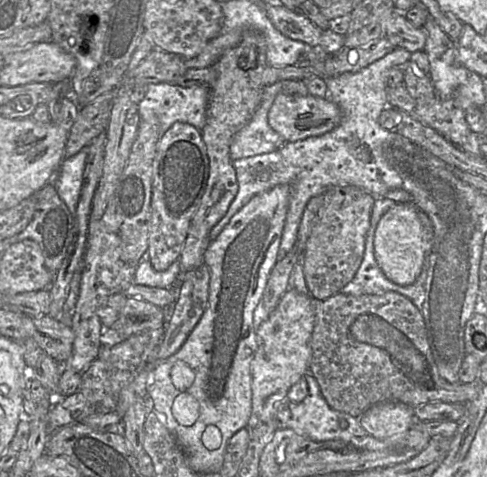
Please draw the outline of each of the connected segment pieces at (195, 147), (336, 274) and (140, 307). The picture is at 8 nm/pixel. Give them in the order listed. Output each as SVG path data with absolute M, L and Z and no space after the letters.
M175 122L160 138L152 167L151 221L147 257L156 271L164 271L179 259L190 227L199 207L209 176L209 160L201 132L194 126Z
M355 186L332 187L323 195L323 204L302 255L305 281L315 301L324 301L339 293L354 278L363 260L371 212L377 198Z
M127 298L104 344L119 343L146 330L165 327L165 310L139 298Z

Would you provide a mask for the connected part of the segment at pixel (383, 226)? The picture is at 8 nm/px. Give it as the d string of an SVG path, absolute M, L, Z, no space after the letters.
M398 203L382 216L375 231L376 261L385 276L400 286L413 284L422 272L425 251L419 213L420 210L413 203Z

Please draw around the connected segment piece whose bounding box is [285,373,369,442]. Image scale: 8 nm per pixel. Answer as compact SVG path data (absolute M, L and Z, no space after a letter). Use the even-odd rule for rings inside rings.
M309 373L304 378L308 385L308 395L300 403L286 398L291 412L289 428L315 442L329 440L350 441L354 437L369 435L361 426L359 418L332 409L324 399L319 384ZM344 418L348 427L342 429L339 420Z

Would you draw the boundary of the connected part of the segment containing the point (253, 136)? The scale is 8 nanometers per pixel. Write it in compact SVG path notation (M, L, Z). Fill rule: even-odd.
M283 80L266 86L263 89L261 103L253 117L235 134L231 142L232 161L275 151L285 143L268 123L269 110L280 93L306 96L308 90L303 80Z

